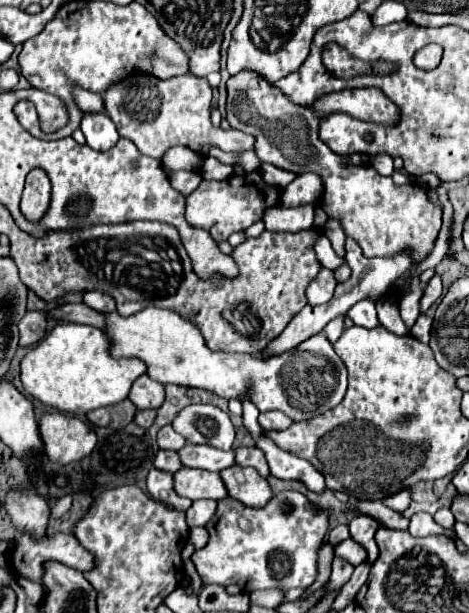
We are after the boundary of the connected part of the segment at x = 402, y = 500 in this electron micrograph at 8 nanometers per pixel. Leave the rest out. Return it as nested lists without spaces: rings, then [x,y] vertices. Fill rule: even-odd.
[[[405,489],[405,491],[399,491],[399,493],[395,493],[395,495],[389,495],[389,497],[385,497],[383,499],[383,505],[385,507],[391,507],[393,511],[397,511],[397,513],[405,513],[407,509],[409,509],[409,505],[411,505],[411,489]]]

